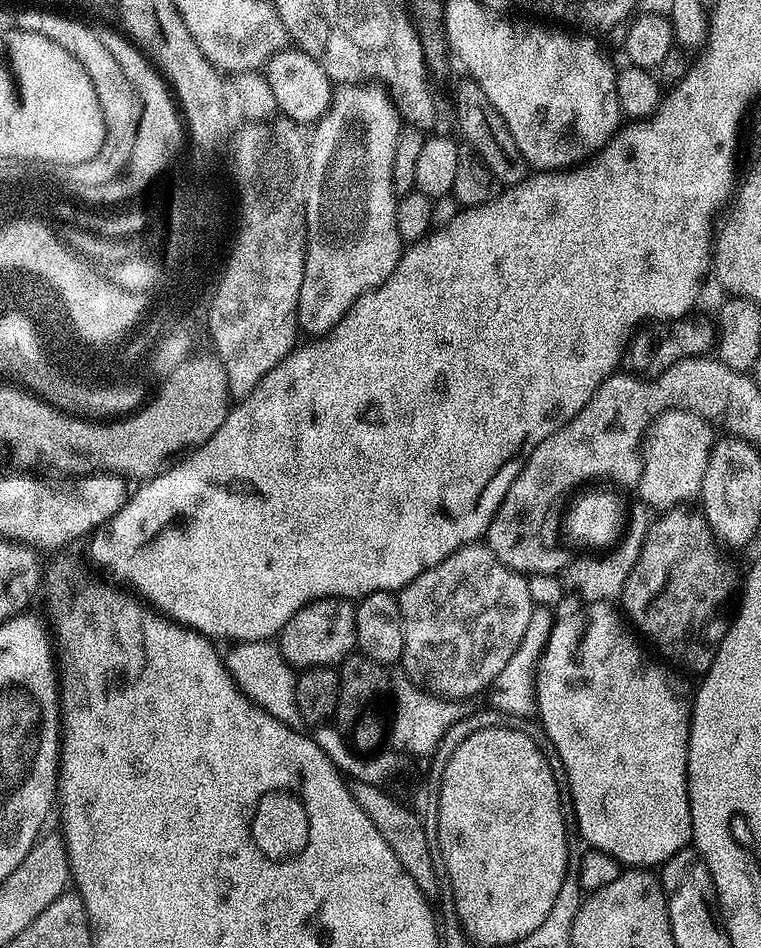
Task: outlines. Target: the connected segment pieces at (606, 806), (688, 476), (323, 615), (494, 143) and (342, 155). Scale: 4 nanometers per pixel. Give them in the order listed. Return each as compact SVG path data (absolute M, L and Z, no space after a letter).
M603 600L602 602L584 604L579 607L574 609L573 612L566 613L561 620L559 617L553 623L552 632L545 644L543 656L540 657L536 673L538 723L549 736L550 741L553 742L554 749L558 750L562 765L565 766L569 791L573 794L572 810L577 816L579 839L588 848L602 850L614 857L615 860L619 860L621 865L631 866L636 870L644 870L649 866L662 866L674 854L678 854L678 850L689 847L692 839L690 802L688 801L688 743L690 742L690 726L692 725L693 697L690 695L690 688L688 692L687 686L675 676L677 673L671 667L665 666L663 663L660 663L661 665L655 664L640 649L641 641L633 635L625 617L609 601Z
M670 408L662 413L648 427L642 441L642 474L638 485L639 499L652 510L667 510L677 506L687 505L688 500L695 501L700 494L702 478L706 474L708 455L712 452L714 443L713 425L701 418L695 410Z
M335 598L305 604L302 610L298 610L298 614L294 614L294 618L290 618L290 622L286 622L278 637L278 647L285 662L296 670L338 666L347 656L353 655L356 648L356 604Z
M464 78L456 88L456 120L460 123L461 134L464 135L463 143L488 167L493 181L500 183L501 180L501 185L511 186L521 184L524 177L529 175L530 166L524 160L522 150L518 150L518 142L514 142L502 114L498 114L490 98L482 94L482 86L478 86L470 78Z
M376 82L343 85L333 95L327 112L316 121L308 145L308 189L306 190L306 226L308 253L304 259L302 290L298 294L298 328L319 338L333 328L360 296L377 288L398 266L402 241L396 225L396 201L392 191L394 146L398 146L401 113L387 88Z

